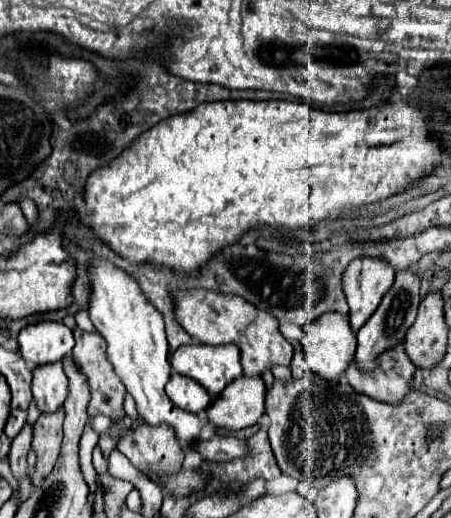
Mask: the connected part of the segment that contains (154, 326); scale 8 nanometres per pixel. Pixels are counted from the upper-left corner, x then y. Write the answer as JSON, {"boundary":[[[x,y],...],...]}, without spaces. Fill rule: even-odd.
{"boundary":[[[98,261],[90,267],[88,273],[92,281],[92,299],[88,309],[90,319],[96,331],[106,339],[106,359],[114,367],[114,373],[122,379],[126,391],[134,397],[138,415],[154,427],[170,425],[182,451],[192,449],[196,441],[202,441],[200,431],[204,429],[204,425],[208,425],[208,421],[200,419],[194,413],[178,409],[164,391],[164,385],[170,379],[170,363],[166,359],[168,341],[164,335],[162,315],[146,301],[138,283],[134,283],[134,279],[130,279],[124,271],[116,269],[112,263]]]}

